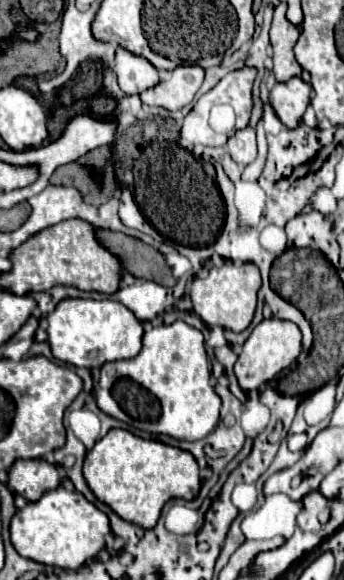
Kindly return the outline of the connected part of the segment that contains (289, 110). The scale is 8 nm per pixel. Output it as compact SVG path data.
M292 77L286 83L276 83L270 91L270 97L270 103L282 125L296 129L310 103L310 85L306 85L300 77Z

